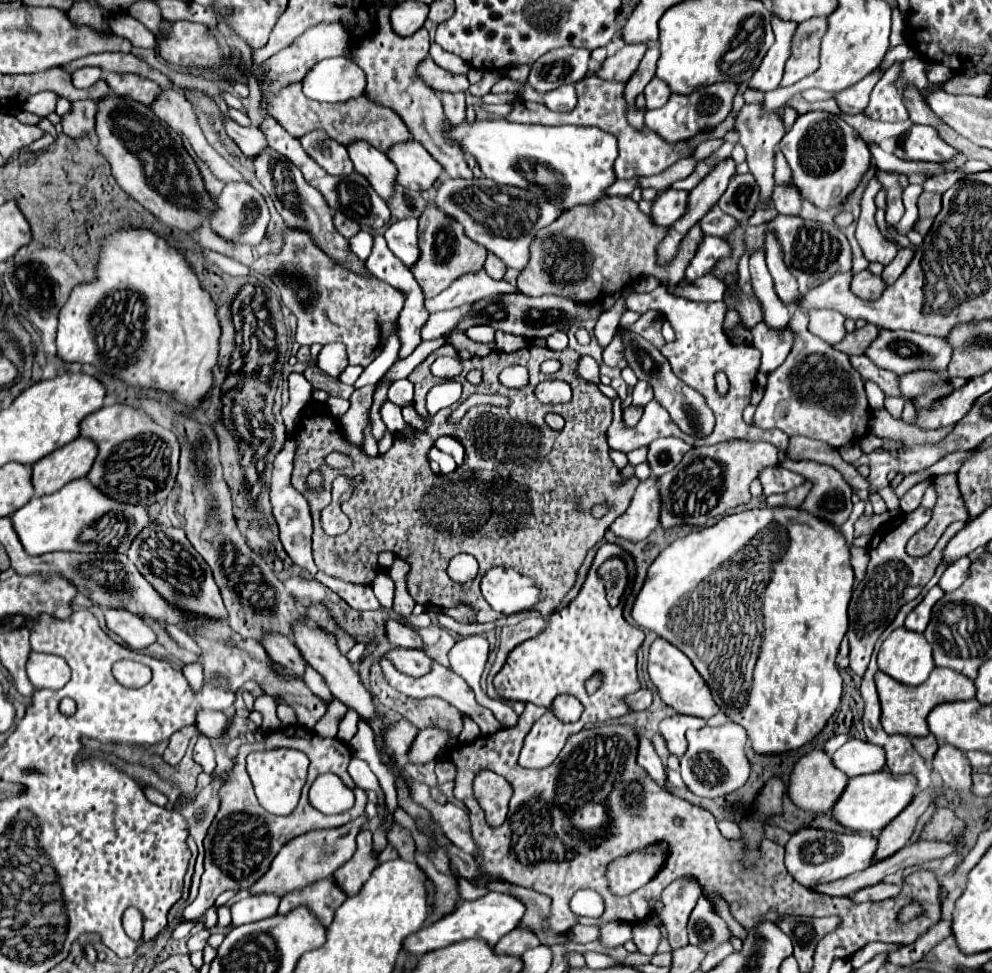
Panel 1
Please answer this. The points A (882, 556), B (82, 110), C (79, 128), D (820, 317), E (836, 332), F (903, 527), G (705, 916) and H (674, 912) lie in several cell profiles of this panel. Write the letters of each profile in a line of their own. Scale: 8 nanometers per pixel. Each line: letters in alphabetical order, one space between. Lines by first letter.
A F
B C
D E
G
H

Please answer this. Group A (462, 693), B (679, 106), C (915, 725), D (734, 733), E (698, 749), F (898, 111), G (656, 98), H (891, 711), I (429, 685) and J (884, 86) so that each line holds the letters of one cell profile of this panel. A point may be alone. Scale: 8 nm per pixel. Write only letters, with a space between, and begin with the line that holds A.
A I
B
C H
D E
F J
G

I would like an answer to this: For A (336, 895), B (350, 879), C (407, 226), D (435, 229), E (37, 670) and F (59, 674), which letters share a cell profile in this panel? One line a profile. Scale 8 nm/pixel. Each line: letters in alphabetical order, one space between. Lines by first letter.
A
B
C
D
E F

